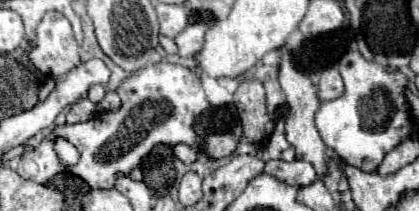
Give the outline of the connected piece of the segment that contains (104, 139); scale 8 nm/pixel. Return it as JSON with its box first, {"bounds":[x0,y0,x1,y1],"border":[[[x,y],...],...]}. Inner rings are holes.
{"bounds":[16,61,210,189],"border":[[[160,61],[132,73],[126,81],[122,81],[116,91],[122,99],[120,109],[100,111],[94,119],[84,123],[58,125],[44,137],[44,141],[36,149],[22,155],[20,165],[16,169],[18,175],[36,183],[46,183],[56,173],[68,171],[68,167],[64,169],[64,165],[60,163],[58,153],[54,149],[54,143],[60,137],[70,141],[80,153],[80,161],[70,167],[70,173],[82,177],[92,189],[112,189],[116,173],[130,173],[134,167],[140,165],[142,157],[148,155],[158,143],[170,147],[186,143],[198,151],[204,151],[206,143],[200,135],[196,135],[194,125],[196,119],[210,107],[210,103],[204,95],[202,81],[196,71]]]}

